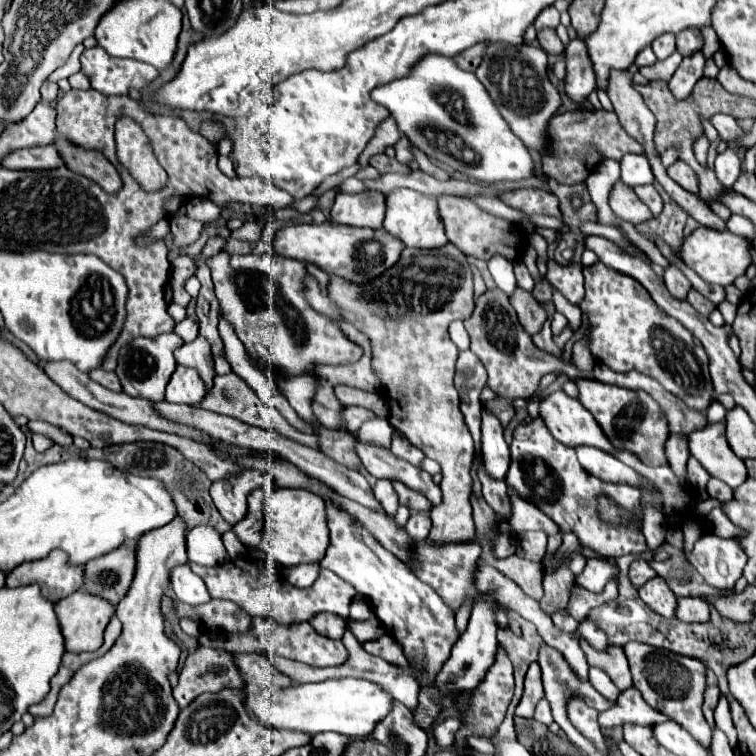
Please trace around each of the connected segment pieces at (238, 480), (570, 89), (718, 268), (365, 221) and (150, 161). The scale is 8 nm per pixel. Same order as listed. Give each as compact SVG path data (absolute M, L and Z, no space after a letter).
M241 470L231 478L213 482L211 498L221 516L229 524L235 524L247 514L247 494L259 486L273 490L269 476L261 476L257 470Z
M581 38L571 40L565 48L565 54L567 54L565 90L575 102L583 102L585 96L597 88L595 70L593 70L593 62L589 58L585 40L581 40Z
M699 226L697 230L693 230L689 236L683 238L681 244L681 260L693 268L705 282L709 284L719 284L719 286L727 286L733 284L733 280L741 274L745 274L747 266L751 264L751 256L749 256L749 248L747 248L747 240L743 236L735 236L729 230L717 232L717 230L709 230Z
M359 192L355 196L337 194L331 216L339 224L381 228L385 208L385 196L381 192Z
M121 118L115 128L117 160L147 192L165 188L167 174L155 158L147 134L131 118Z

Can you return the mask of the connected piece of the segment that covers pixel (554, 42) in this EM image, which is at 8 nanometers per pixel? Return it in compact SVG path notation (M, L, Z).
M543 28L543 30L539 30L539 32L537 32L537 40L539 40L541 48L543 48L545 52L549 52L549 54L559 54L559 52L563 52L563 44L561 44L561 40L559 40L559 36L557 36L557 32L555 32L553 28Z

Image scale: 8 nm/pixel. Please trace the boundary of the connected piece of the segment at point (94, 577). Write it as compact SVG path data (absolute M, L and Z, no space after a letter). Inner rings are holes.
M119 546L117 550L105 554L105 558L87 562L83 568L81 590L103 598L117 608L133 580L135 550L129 546Z

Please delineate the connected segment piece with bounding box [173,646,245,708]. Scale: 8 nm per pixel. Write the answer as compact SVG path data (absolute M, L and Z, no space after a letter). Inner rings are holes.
M199 646L193 654L189 654L181 674L179 674L179 684L173 688L173 698L177 700L177 704L181 708L185 708L187 704L191 704L199 694L203 692L219 692L225 688L233 688L233 690L241 690L245 688L245 680L241 676L241 670L237 668L233 654L223 650L223 648L207 648L207 646Z

